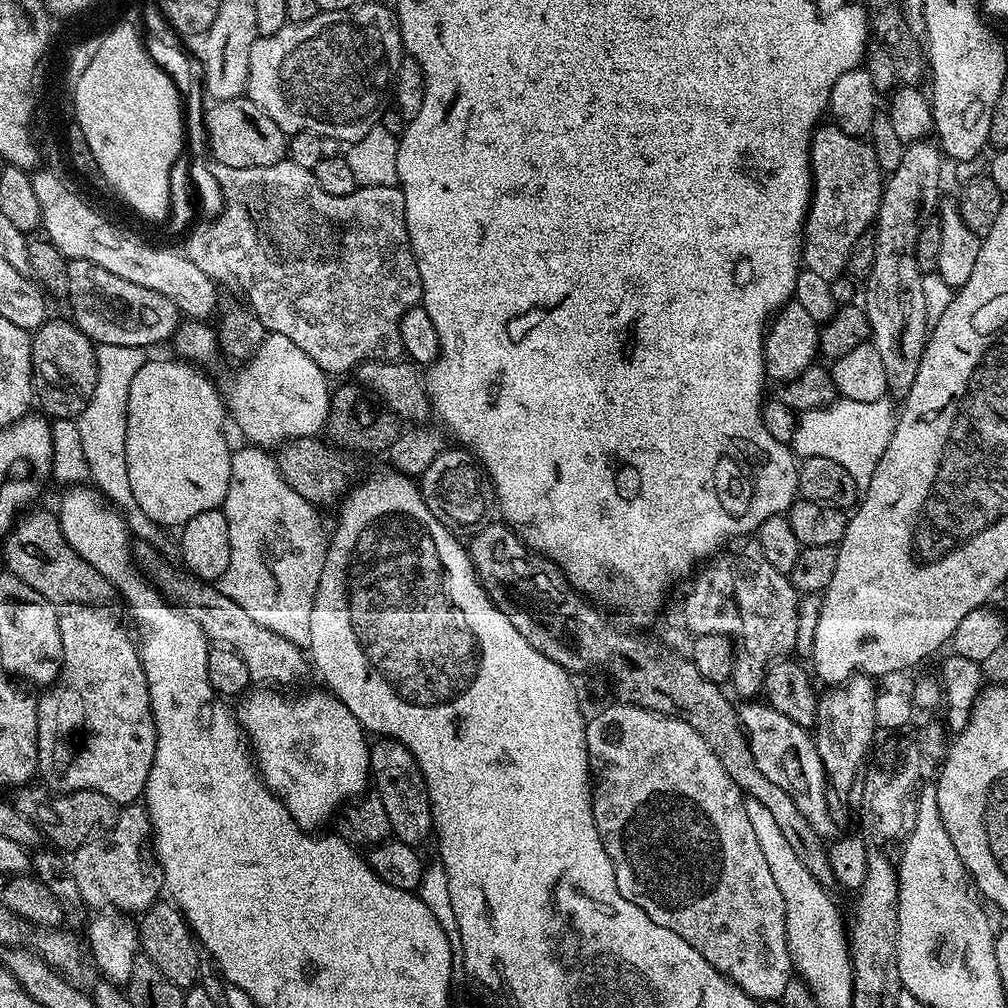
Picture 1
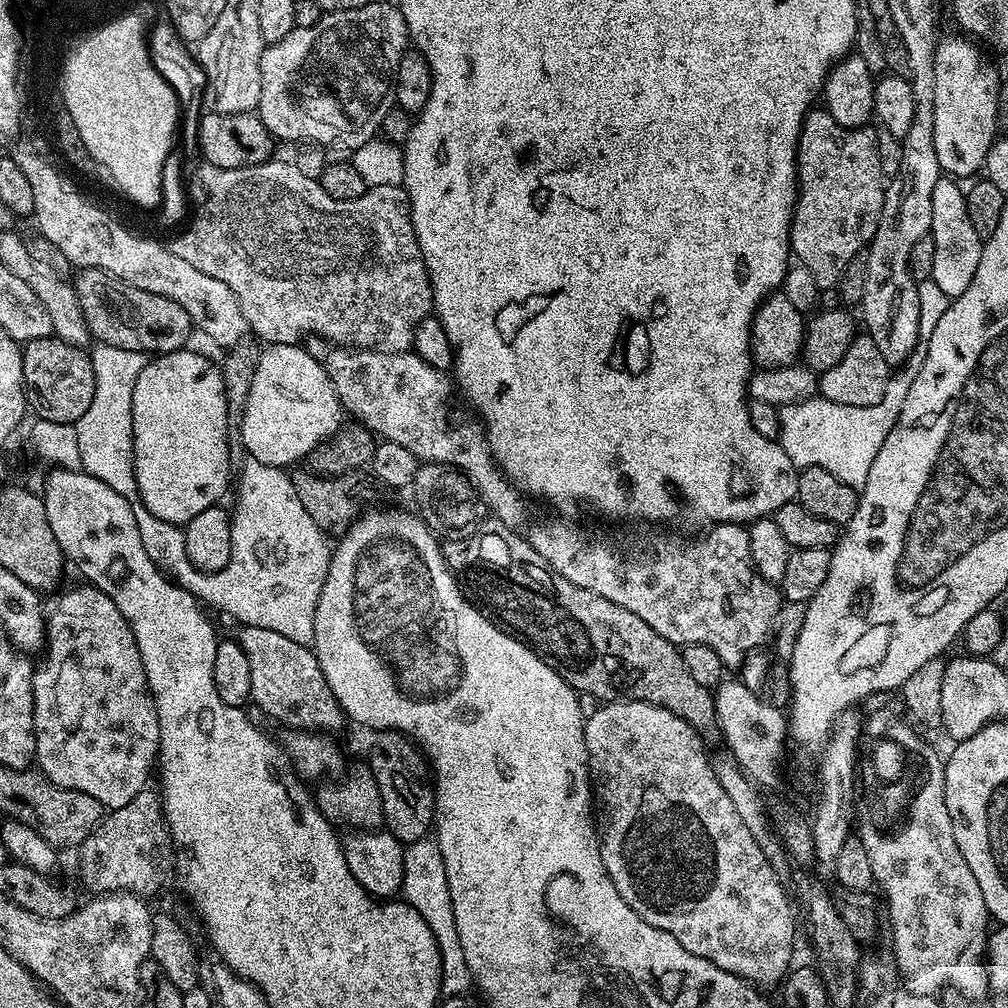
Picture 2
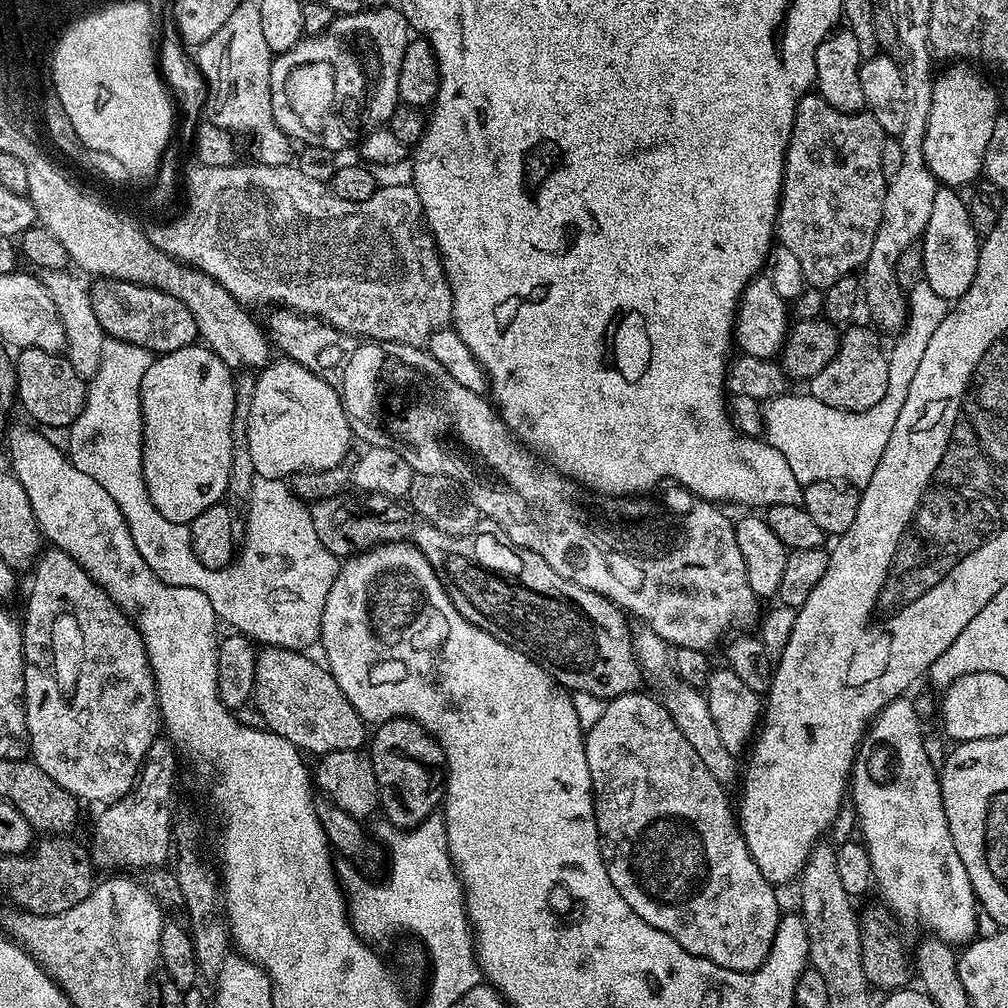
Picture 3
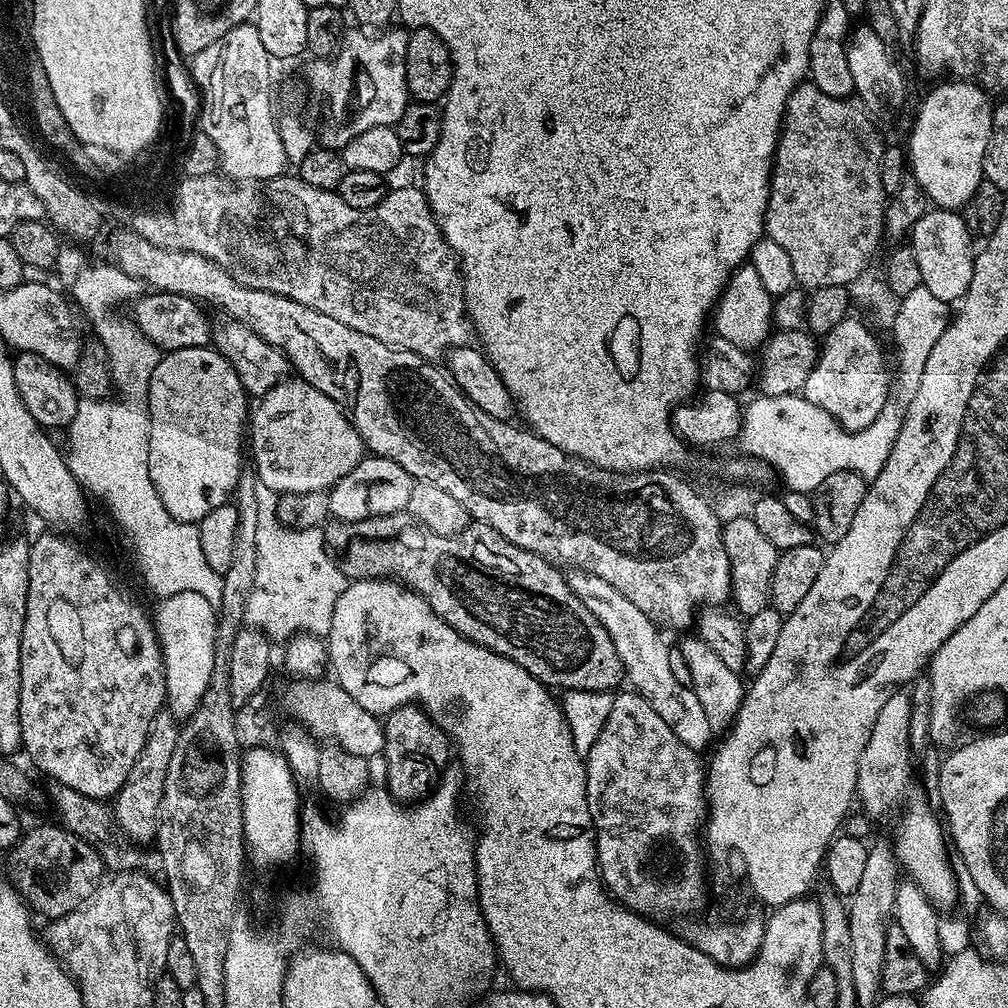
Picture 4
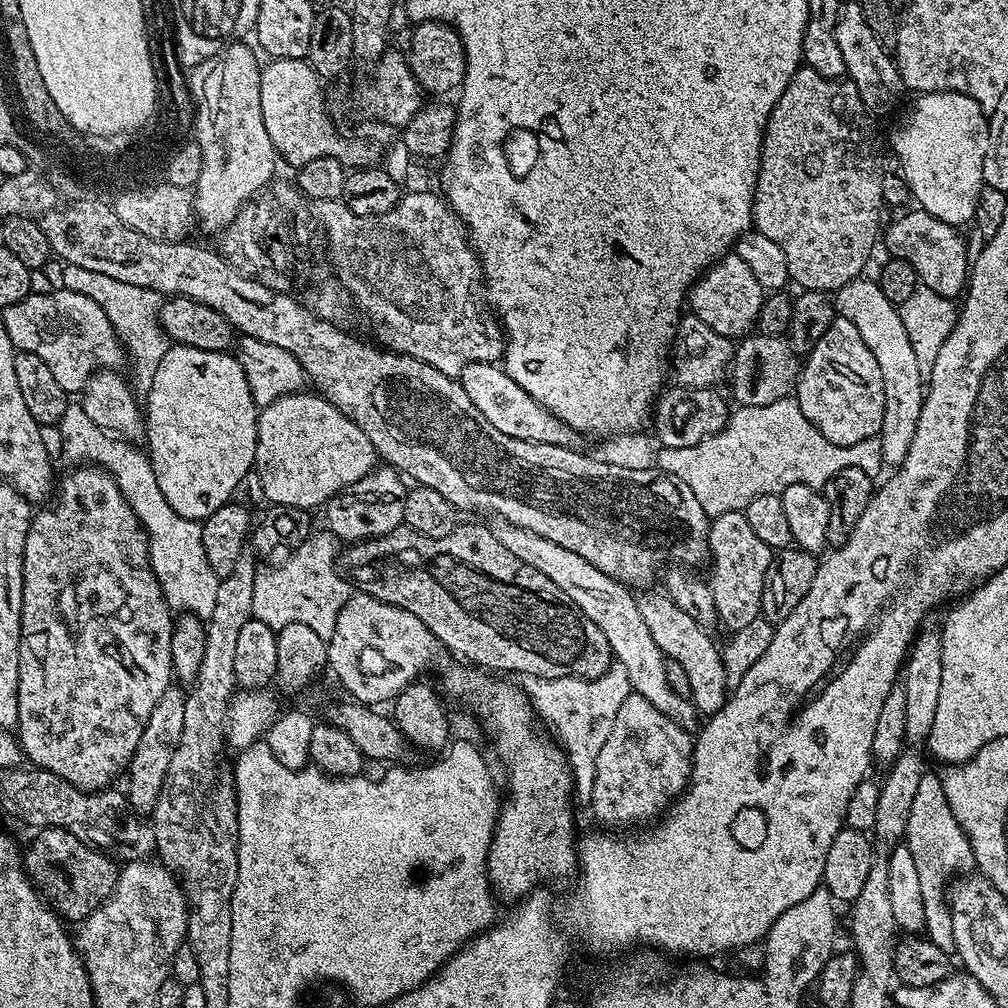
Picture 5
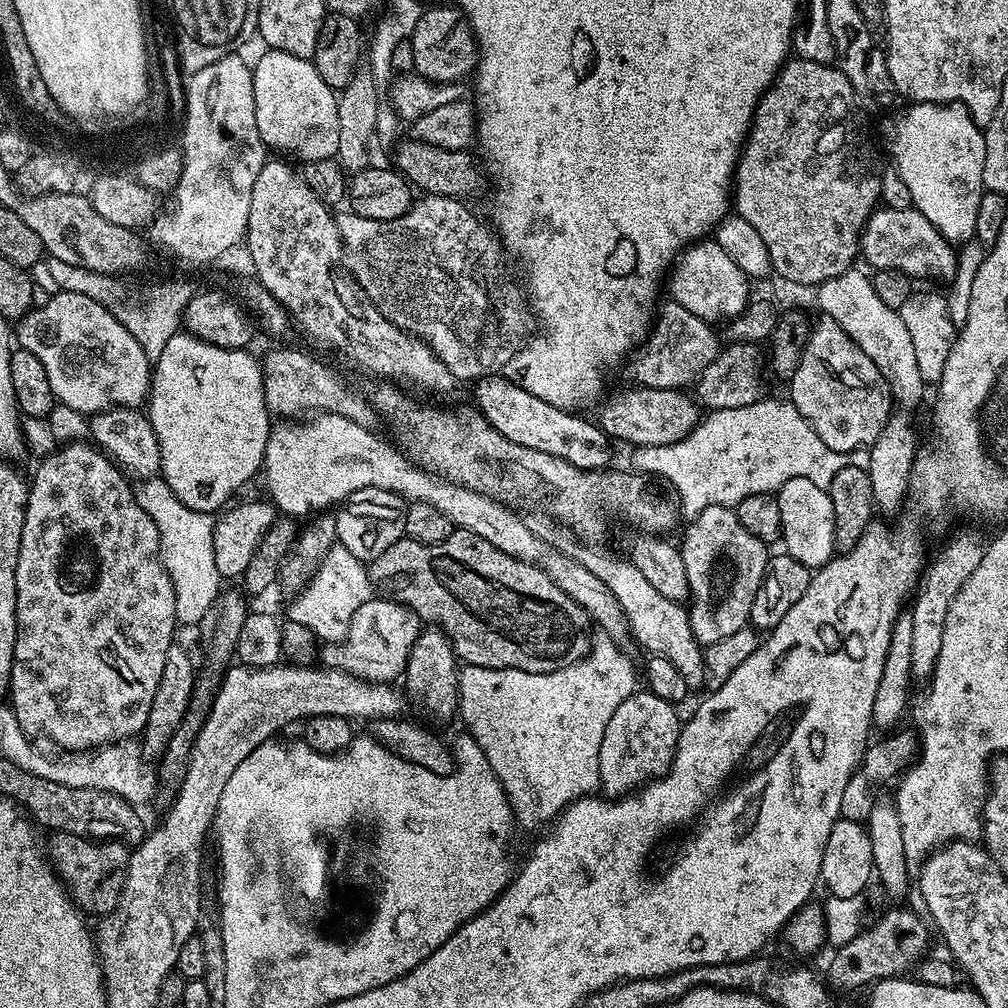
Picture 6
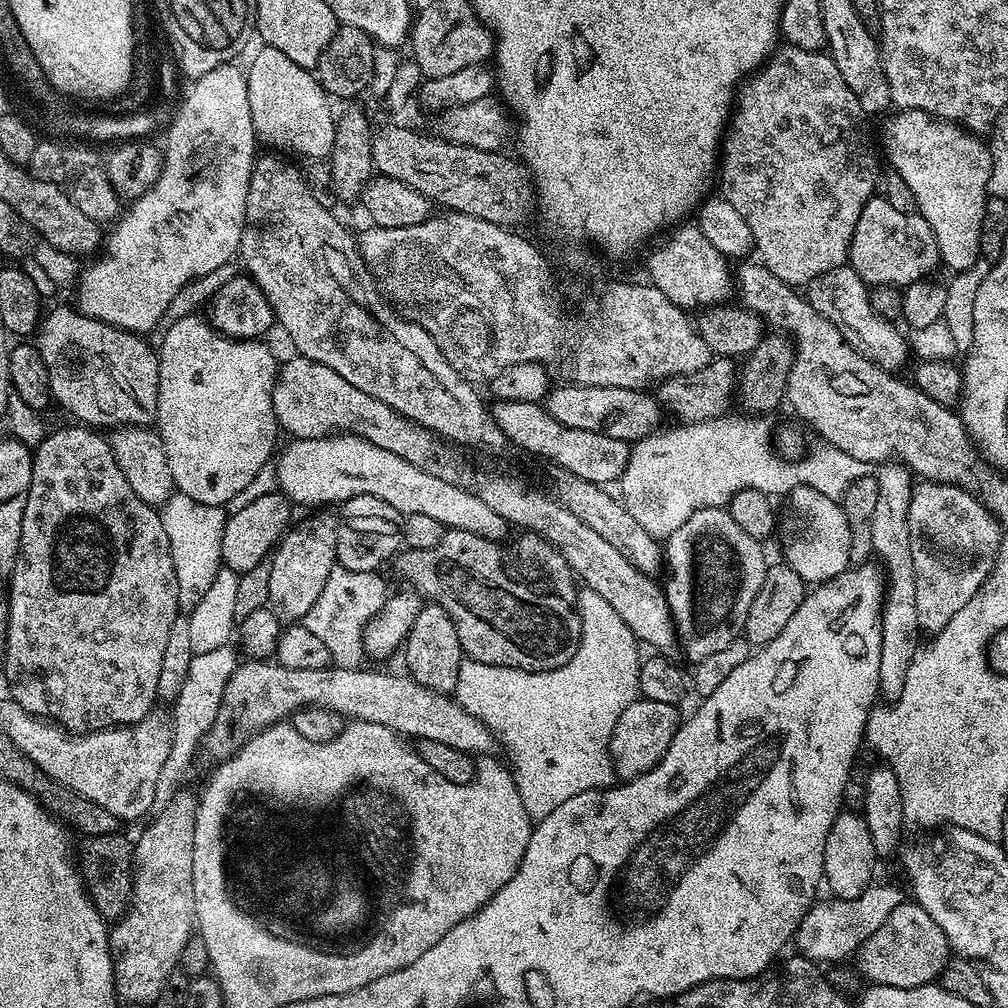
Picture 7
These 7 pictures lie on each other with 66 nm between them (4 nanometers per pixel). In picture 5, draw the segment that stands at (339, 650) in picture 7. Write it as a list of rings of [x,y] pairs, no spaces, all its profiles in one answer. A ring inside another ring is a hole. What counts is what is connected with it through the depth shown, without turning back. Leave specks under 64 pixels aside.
[[[313,534],[295,549],[277,568],[257,571],[254,582],[252,615],[266,622],[266,626],[279,630],[291,623],[310,626],[315,633],[329,641],[336,633],[338,614],[346,606],[354,588],[338,567],[338,556],[332,553],[334,540],[331,535]]]

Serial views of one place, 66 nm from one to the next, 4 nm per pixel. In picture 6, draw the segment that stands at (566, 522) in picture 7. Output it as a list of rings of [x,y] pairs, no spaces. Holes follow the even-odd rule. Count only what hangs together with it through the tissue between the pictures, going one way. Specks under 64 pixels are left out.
[[[276,348],[262,356],[264,397],[269,413],[276,418],[304,418],[309,414],[333,412],[350,418],[364,428],[375,429],[378,424],[376,409],[364,400],[326,364],[300,348]],[[525,511],[523,517],[530,534],[538,534],[538,538],[542,538],[542,542],[554,546],[574,562],[586,566],[586,570],[590,570],[590,574],[594,574],[594,578],[598,578],[598,582],[602,582],[606,586],[606,590],[610,590],[610,594],[614,594],[618,606],[622,606],[624,611],[624,619],[628,622],[631,637],[635,637],[637,642],[645,648],[645,653],[670,658],[670,662],[674,662],[678,674],[682,674],[682,678],[686,678],[689,689],[696,690],[699,684],[705,683],[705,649],[694,638],[694,630],[690,626],[690,618],[688,617],[688,608],[683,603],[658,594],[658,590],[654,590],[654,586],[650,586],[650,581],[643,576],[642,570],[638,570],[638,566],[632,564],[631,559],[619,560],[610,549],[603,548],[605,546],[603,543],[581,540],[580,537],[572,533],[571,528],[565,528],[563,524],[556,523],[552,517],[545,516],[543,512]]]

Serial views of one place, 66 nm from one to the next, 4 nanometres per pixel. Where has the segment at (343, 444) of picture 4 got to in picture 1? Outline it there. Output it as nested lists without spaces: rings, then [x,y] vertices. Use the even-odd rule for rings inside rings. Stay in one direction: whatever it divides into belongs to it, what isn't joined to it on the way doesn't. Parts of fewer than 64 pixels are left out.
[[[268,332],[260,348],[241,367],[226,390],[226,408],[230,420],[240,427],[249,445],[275,449],[289,440],[316,436],[327,425],[330,399],[329,377],[299,346],[282,334]]]

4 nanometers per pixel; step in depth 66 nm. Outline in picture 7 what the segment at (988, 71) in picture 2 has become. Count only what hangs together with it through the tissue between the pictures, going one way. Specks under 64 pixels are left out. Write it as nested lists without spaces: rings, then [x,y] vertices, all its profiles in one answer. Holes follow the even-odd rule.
[[[908,108],[905,110],[896,110],[887,117],[888,121],[884,124],[884,148],[882,144],[882,152],[890,163],[890,168],[902,176],[907,186],[910,186],[910,191],[914,194],[914,199],[917,202],[917,213],[926,218],[926,222],[930,226],[930,230],[934,230],[934,238],[938,242],[938,254],[940,255],[941,265],[946,269],[949,268],[949,273],[965,272],[971,268],[977,267],[980,255],[980,235],[982,234],[982,214],[984,207],[990,195],[988,191],[988,183],[990,182],[990,170],[992,169],[992,150],[987,143],[984,144],[979,135],[973,134],[966,128],[961,128],[959,124],[953,124],[951,120],[942,120],[935,116],[931,116],[929,112],[921,112],[919,109]]]

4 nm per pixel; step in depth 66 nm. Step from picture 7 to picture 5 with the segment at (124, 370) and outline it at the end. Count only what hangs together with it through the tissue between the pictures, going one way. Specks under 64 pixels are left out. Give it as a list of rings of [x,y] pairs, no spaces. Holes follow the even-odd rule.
[[[63,287],[48,292],[33,291],[31,295],[22,298],[20,302],[5,307],[2,314],[2,323],[6,326],[6,334],[10,334],[12,347],[30,354],[38,354],[50,371],[58,386],[69,394],[83,393],[86,382],[95,372],[101,370],[116,370],[126,360],[124,346],[116,336],[114,326],[110,326],[110,318],[106,318],[106,310],[94,302],[94,298],[86,298],[86,294],[78,294],[74,290]]]

